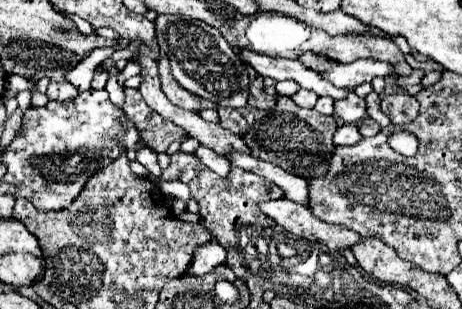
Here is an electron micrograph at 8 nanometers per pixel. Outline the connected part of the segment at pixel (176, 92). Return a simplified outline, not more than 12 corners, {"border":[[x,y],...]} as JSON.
{"border":[[158,57],[158,73],[166,97],[184,109],[216,109],[196,99],[170,73],[168,57]]}

